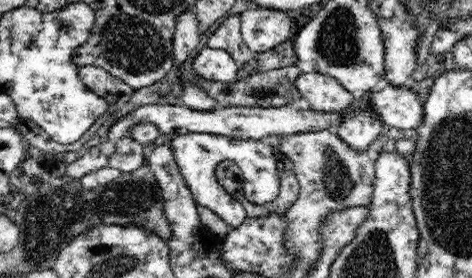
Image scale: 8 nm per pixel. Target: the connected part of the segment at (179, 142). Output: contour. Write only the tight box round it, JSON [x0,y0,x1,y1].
[170,132,280,230]

